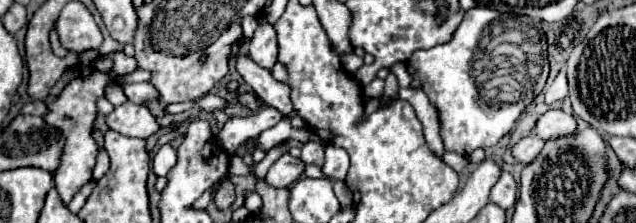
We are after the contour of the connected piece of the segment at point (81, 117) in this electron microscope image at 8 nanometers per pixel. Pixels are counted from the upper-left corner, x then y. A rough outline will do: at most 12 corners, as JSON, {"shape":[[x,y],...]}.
{"shape":[[109,53],[111,71],[75,77],[47,103],[65,145],[53,171],[63,203],[93,177],[97,99],[137,59]]}

